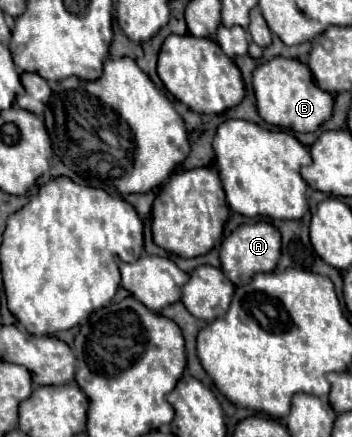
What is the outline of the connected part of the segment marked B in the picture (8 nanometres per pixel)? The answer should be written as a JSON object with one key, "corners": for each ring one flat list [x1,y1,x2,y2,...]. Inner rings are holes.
{"corners":[[274,57,258,65,254,69,254,93,258,113,266,123,298,133,316,131,326,119,330,119,334,107,334,97,316,85,310,67,298,59]]}

